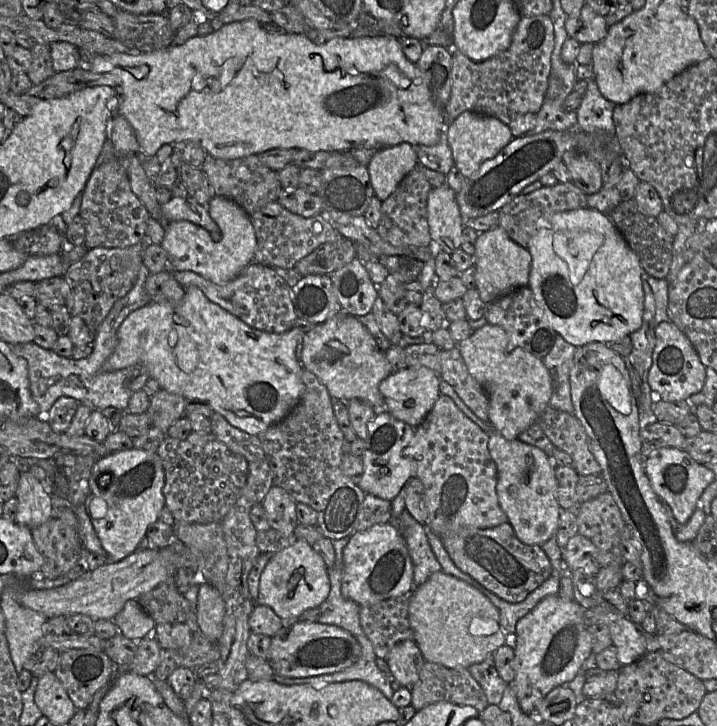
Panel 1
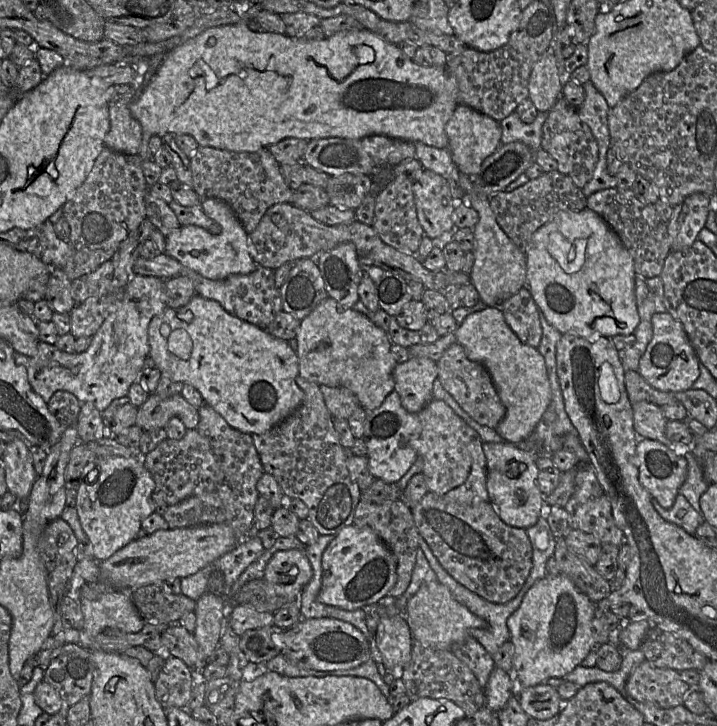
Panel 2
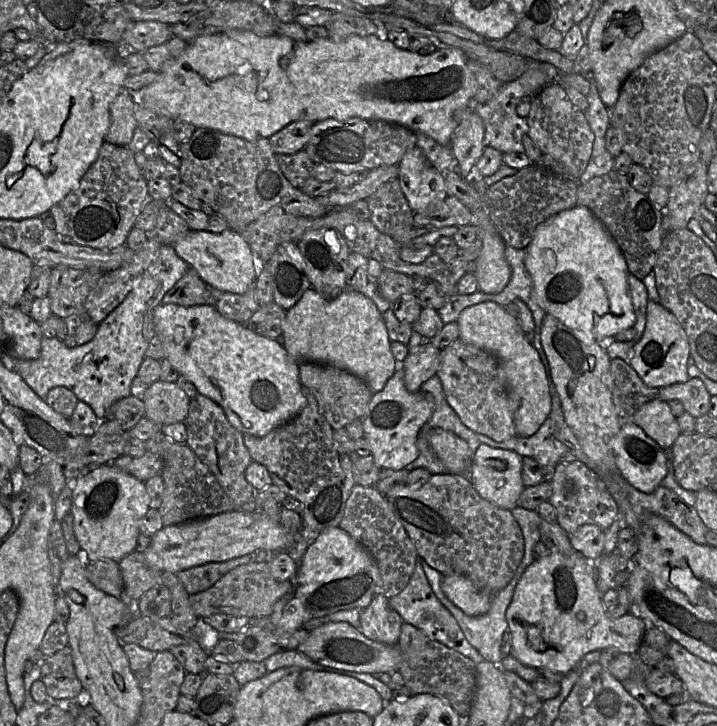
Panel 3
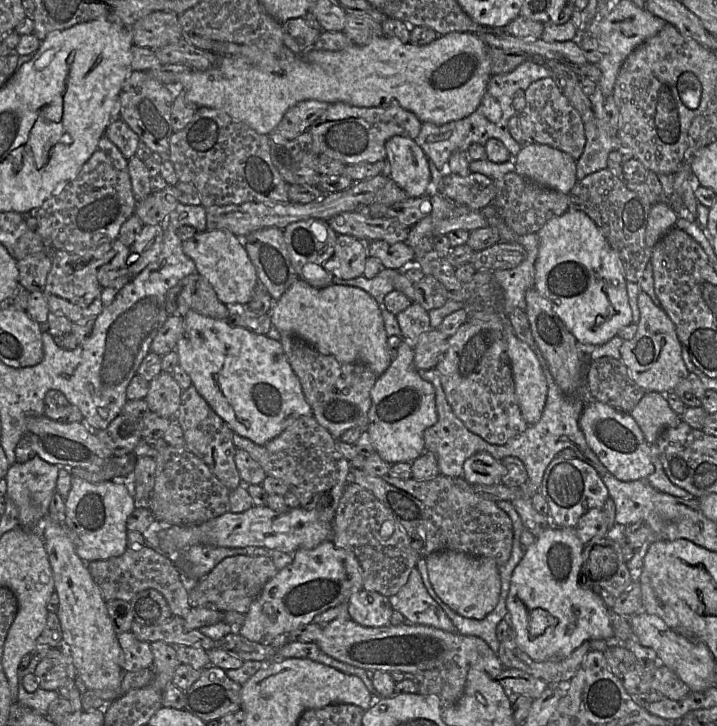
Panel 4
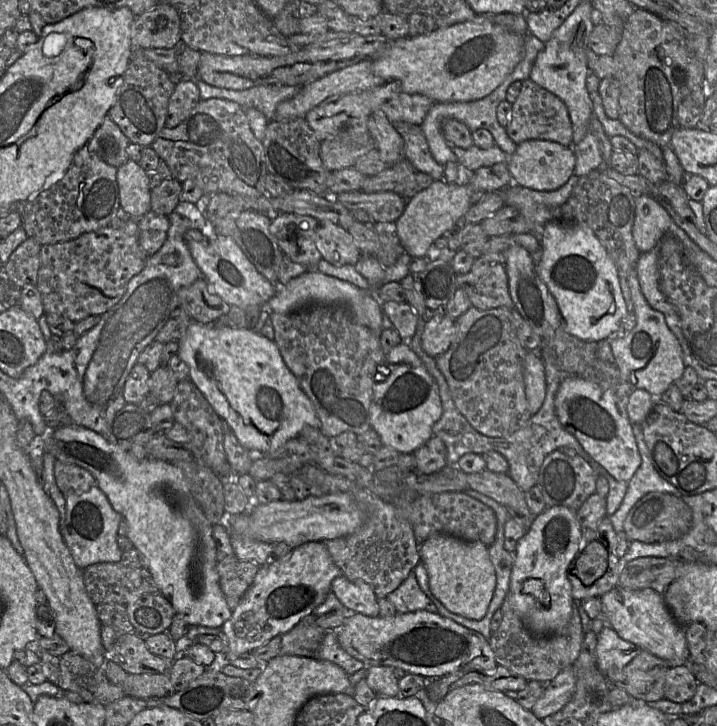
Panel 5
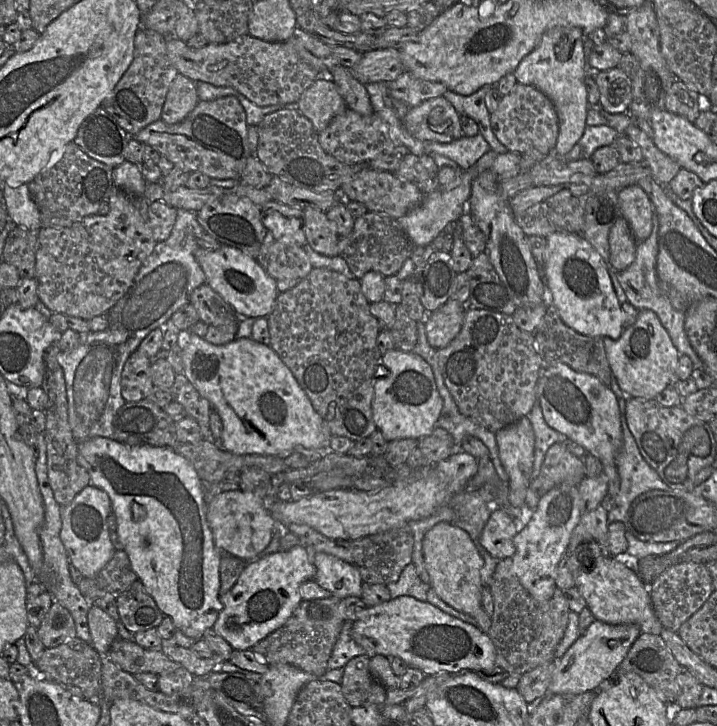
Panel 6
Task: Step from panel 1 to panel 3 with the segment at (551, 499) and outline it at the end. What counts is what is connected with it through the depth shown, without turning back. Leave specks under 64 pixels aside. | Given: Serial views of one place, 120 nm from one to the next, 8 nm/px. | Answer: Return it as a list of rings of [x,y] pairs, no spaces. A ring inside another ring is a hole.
[[[481,445],[475,450],[467,477],[482,498],[509,511],[518,506],[519,497],[525,488],[522,482],[522,456],[487,445]]]

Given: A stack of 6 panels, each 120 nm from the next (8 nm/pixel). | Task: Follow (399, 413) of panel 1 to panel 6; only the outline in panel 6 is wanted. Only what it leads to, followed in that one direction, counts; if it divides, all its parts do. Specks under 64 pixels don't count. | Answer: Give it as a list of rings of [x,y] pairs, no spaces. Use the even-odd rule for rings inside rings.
[[[449,299],[425,318],[429,344],[435,349],[446,347],[461,330],[467,305]]]

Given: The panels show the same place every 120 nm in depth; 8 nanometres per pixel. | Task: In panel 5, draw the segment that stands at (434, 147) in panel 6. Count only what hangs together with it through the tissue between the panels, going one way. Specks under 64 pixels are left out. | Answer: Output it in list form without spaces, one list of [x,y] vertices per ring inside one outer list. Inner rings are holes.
[[[476,145],[463,149],[458,146],[450,146],[457,157],[457,162],[468,173],[473,173],[480,167],[492,166],[496,163],[509,163],[509,155],[503,152],[497,145],[489,149],[481,149]]]

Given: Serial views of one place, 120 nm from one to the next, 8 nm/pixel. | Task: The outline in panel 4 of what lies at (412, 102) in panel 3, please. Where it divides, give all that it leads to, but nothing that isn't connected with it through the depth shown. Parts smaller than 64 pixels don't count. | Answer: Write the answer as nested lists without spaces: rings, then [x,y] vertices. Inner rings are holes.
[[[451,32],[423,46],[403,43],[398,38],[383,35],[367,44],[354,44],[340,51],[311,48],[302,54],[295,54],[286,46],[278,54],[273,54],[255,46],[227,42],[218,44],[220,60],[217,65],[205,71],[191,70],[183,74],[178,86],[173,89],[175,92],[184,90],[188,100],[197,107],[222,110],[263,135],[270,135],[286,111],[304,100],[330,104],[344,102],[357,107],[379,107],[396,101],[402,108],[414,113],[422,123],[442,125],[466,118],[481,103],[492,77],[488,49],[481,38],[472,32]]]

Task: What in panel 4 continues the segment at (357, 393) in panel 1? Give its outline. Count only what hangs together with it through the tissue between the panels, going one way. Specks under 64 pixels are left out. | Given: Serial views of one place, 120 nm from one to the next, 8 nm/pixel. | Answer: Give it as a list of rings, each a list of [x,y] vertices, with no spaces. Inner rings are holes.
[[[298,278],[274,302],[271,321],[281,335],[295,335],[318,352],[332,355],[342,363],[362,363],[377,377],[387,370],[392,361],[381,307],[369,293],[358,287],[335,283],[316,287]]]

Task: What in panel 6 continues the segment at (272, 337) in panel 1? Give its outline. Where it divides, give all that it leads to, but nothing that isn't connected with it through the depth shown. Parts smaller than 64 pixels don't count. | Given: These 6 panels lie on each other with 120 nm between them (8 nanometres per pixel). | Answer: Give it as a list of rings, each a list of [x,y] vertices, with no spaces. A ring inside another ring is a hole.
[[[193,333],[187,334],[182,342],[183,373],[221,418],[222,433],[218,442],[221,449],[237,455],[279,456],[282,459],[293,452],[296,446],[329,449],[332,435],[292,372],[269,345],[252,338],[239,338],[224,345],[214,345]]]

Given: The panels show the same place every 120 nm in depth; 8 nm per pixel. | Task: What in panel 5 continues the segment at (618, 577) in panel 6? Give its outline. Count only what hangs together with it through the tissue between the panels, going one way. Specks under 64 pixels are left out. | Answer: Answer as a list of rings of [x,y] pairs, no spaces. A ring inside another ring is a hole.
[[[616,587],[600,597],[600,601],[602,616],[623,640],[669,662],[671,667],[686,665],[690,652],[685,629],[675,620],[663,595],[653,589],[627,590]]]

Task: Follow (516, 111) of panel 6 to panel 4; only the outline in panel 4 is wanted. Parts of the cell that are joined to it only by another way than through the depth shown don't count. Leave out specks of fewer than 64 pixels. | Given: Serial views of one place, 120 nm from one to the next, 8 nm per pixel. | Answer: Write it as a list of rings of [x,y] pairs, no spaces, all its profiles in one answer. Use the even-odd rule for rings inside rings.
[[[551,77],[533,82],[524,92],[526,104],[518,113],[524,141],[551,146],[571,155],[577,161],[586,143],[584,123],[578,111]]]

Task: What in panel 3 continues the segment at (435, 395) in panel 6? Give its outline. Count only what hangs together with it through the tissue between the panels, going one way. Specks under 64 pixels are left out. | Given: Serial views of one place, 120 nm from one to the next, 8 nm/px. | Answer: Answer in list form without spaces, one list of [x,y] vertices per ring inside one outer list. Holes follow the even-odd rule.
[[[398,363],[395,373],[384,388],[373,393],[367,415],[362,419],[363,437],[370,445],[375,464],[381,469],[401,470],[418,456],[417,436],[420,428],[431,418],[434,403],[430,394],[409,392],[404,384],[404,371]]]

